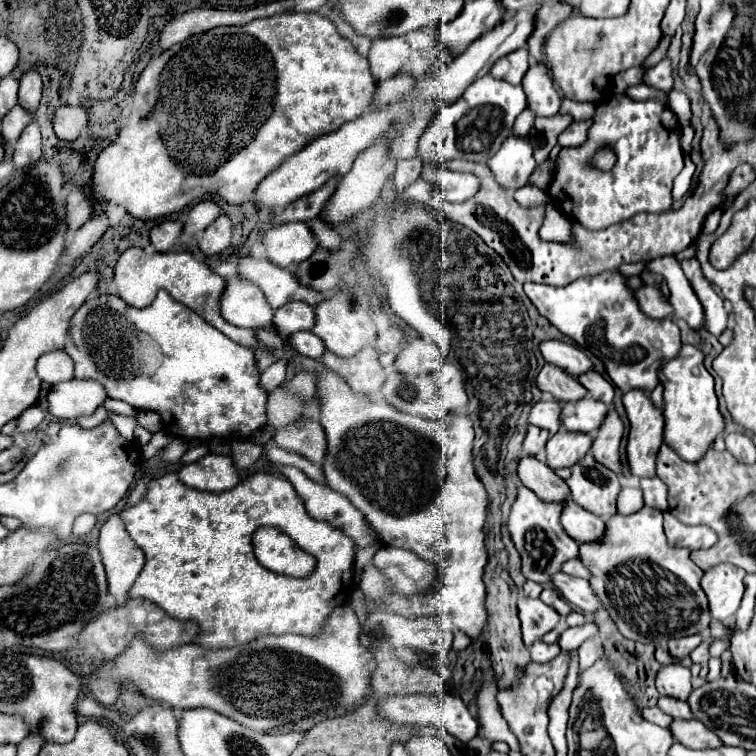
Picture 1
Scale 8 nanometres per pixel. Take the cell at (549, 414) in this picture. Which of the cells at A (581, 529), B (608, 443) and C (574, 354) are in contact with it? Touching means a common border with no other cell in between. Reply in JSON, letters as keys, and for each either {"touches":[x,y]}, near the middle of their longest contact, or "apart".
{"A":"apart","B":"apart","C":"apart"}

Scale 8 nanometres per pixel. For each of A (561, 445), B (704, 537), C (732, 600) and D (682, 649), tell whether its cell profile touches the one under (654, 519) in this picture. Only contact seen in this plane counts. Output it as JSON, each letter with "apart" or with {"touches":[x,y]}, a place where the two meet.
{"A":"apart","B":{"touches":[666,536]},"C":{"touches":[705,596]},"D":{"touches":[683,636]}}

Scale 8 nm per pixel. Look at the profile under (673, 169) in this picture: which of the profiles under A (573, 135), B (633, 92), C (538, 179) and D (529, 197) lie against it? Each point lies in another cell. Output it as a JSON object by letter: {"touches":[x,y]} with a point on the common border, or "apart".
{"A":{"touches":[582,142]},"B":{"touches":[646,98]},"C":{"touches":[550,182]},"D":{"touches":[548,197]}}

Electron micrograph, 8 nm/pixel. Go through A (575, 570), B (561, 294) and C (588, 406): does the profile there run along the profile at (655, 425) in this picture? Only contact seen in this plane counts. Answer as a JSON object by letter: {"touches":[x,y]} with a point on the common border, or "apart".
{"A":"apart","B":{"touches":[637,389]},"C":"apart"}

